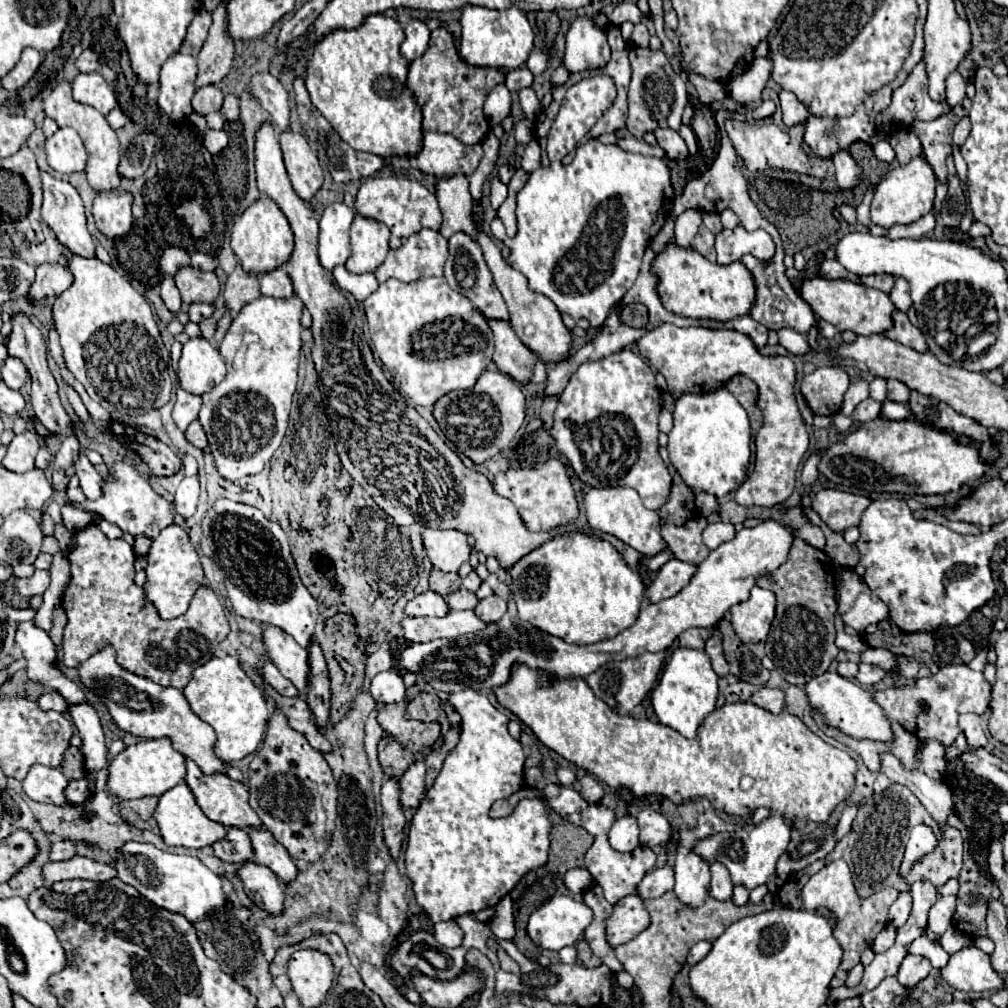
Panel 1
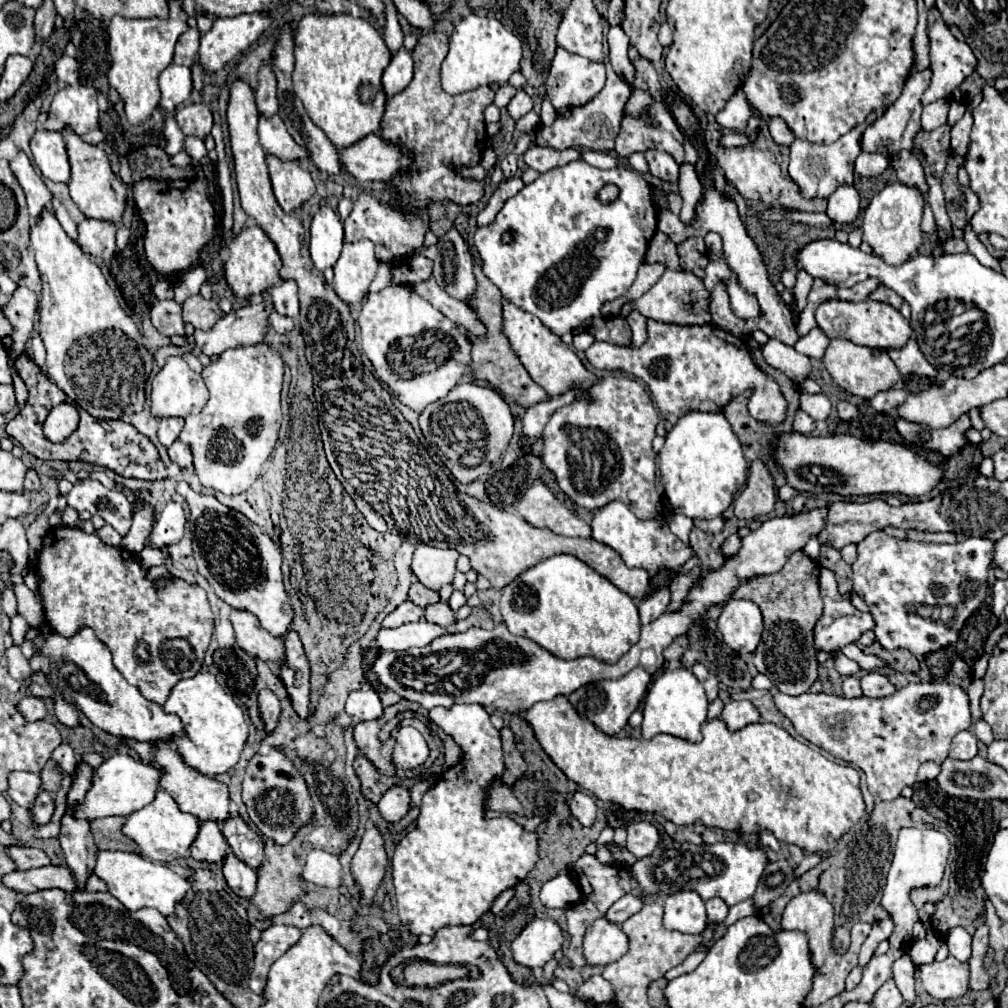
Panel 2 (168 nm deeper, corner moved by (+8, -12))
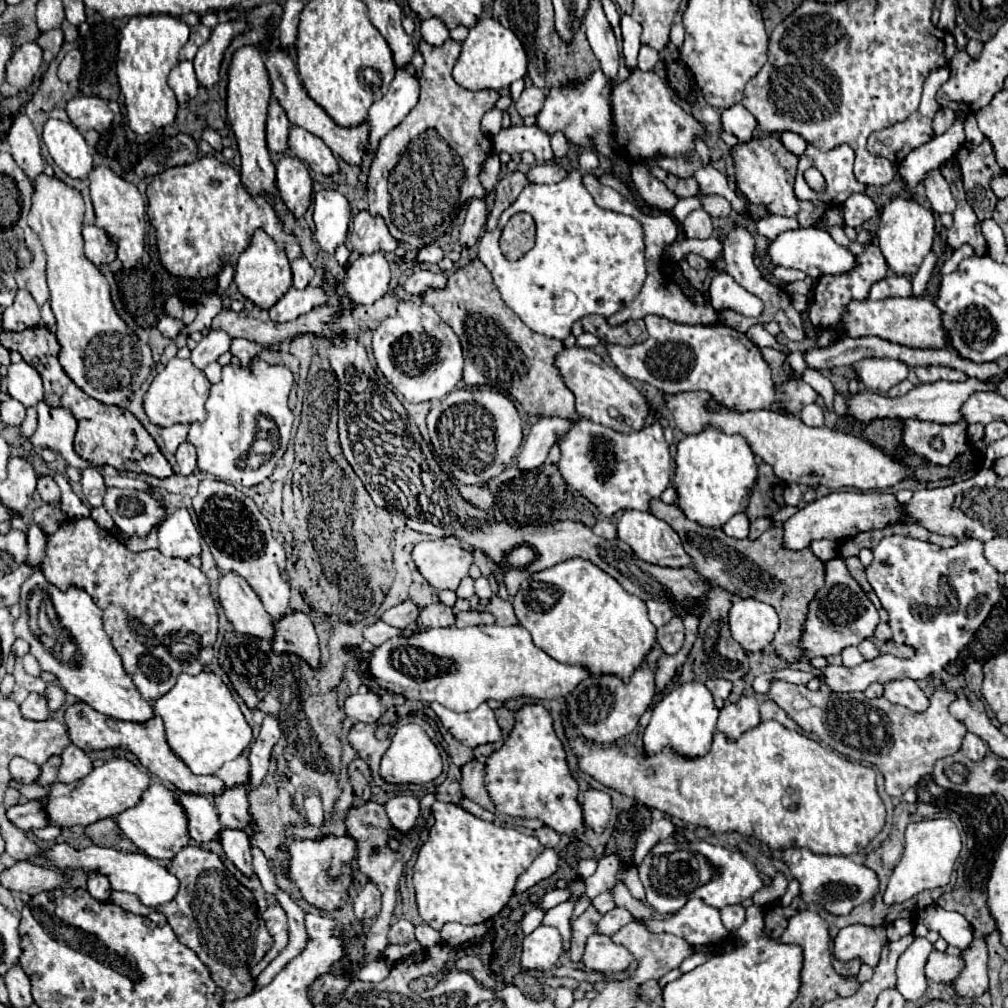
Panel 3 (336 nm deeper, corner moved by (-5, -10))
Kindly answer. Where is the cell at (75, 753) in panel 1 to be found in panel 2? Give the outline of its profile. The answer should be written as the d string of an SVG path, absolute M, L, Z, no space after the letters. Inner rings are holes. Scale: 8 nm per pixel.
M48 760L48 764L44 764L44 768L40 770L40 778L42 778L44 790L56 792L60 788L60 782L62 782L62 772L54 760Z

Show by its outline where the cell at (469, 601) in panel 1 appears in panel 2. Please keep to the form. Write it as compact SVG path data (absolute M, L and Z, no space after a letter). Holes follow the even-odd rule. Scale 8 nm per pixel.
M436 602L436 604L430 604L428 608L424 608L424 620L444 626L444 628L448 628L456 622L454 612L450 610L450 606L446 602Z

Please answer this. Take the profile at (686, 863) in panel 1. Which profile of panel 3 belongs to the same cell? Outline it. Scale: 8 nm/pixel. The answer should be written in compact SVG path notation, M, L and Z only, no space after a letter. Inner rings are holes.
M701 898L689 900L679 912L665 919L645 923L651 932L669 932L689 944L709 944L727 938L727 928L719 918L719 910L705 904Z

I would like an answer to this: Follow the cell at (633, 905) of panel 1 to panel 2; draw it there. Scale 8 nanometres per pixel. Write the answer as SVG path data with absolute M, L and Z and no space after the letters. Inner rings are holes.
M600 918L588 926L582 948L584 948L584 958L590 966L606 966L626 954L628 938L618 924Z

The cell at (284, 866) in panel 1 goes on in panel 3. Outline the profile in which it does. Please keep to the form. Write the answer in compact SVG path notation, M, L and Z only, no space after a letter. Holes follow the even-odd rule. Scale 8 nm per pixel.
M237 784L235 788L227 788L225 794L219 794L215 798L217 802L217 812L219 812L219 822L223 824L223 828L231 828L231 830L243 830L249 836L259 832L251 808L249 808L249 800L247 800L247 792L241 784Z

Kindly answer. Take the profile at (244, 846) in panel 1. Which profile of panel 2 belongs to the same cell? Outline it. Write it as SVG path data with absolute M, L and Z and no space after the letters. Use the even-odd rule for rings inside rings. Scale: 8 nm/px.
M212 820L200 822L200 832L198 832L196 840L192 842L190 856L194 860L200 860L200 862L222 864L222 860L228 852L230 852L230 848L220 832L220 826Z

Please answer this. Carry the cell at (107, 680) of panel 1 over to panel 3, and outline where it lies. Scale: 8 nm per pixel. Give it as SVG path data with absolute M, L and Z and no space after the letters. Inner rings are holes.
M35 570L21 586L19 606L21 616L15 622L15 634L31 644L31 654L39 660L41 670L53 672L65 692L115 720L145 724L153 718L153 702L143 700L125 672L119 652L103 630L101 610L89 594L77 588L61 592L47 582L41 570Z

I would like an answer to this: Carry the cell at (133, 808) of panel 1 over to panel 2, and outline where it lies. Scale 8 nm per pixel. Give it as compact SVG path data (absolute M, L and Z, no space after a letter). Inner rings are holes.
M108 816L90 822L90 832L94 836L94 844L98 850L122 850L122 852L136 852L138 846L134 840L122 834L122 824L126 818L122 816Z

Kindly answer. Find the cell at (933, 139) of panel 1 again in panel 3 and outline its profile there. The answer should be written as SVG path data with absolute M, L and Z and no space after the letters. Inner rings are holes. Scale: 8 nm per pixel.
M961 180L951 182L951 194L957 202L957 210L953 212L953 226L947 230L949 246L957 248L961 244L971 244L975 248L975 254L985 254L987 242L981 234L981 226L977 222L977 216L973 214L973 208L965 200L965 190Z

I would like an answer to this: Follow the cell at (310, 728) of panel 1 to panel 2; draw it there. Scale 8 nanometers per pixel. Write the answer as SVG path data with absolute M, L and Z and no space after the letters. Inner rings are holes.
M220 648L214 652L214 664L222 672L226 686L240 702L248 708L248 716L256 730L262 728L260 710L258 710L258 692L254 688L254 678L258 678L256 660L248 656L242 648Z

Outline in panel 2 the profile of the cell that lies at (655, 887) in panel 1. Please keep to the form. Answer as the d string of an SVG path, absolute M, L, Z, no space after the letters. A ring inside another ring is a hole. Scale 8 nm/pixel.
M626 894L622 896L618 902L612 904L612 908L608 908L608 912L604 914L604 918L612 924L622 924L624 920L628 920L632 914L636 914L640 908L644 906L644 900L638 896L632 896L632 894Z

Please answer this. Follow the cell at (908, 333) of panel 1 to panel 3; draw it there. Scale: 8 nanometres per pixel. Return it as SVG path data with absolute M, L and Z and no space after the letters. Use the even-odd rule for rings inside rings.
M917 366L913 370L915 370L917 378L921 382L925 382L925 384L937 382L937 380L953 380L953 382L957 382L957 380L967 378L963 372L959 372L955 368L949 368L949 366Z

